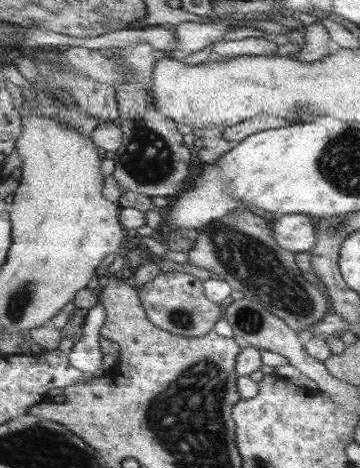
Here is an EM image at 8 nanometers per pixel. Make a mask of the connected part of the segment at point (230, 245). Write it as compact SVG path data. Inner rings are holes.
M237 208L201 229L195 248L189 252L189 265L216 273L235 291L261 303L306 338L309 328L325 320L330 299L323 294L321 285L307 281L298 266L296 254L283 249L273 234L271 221L261 219L249 208Z

